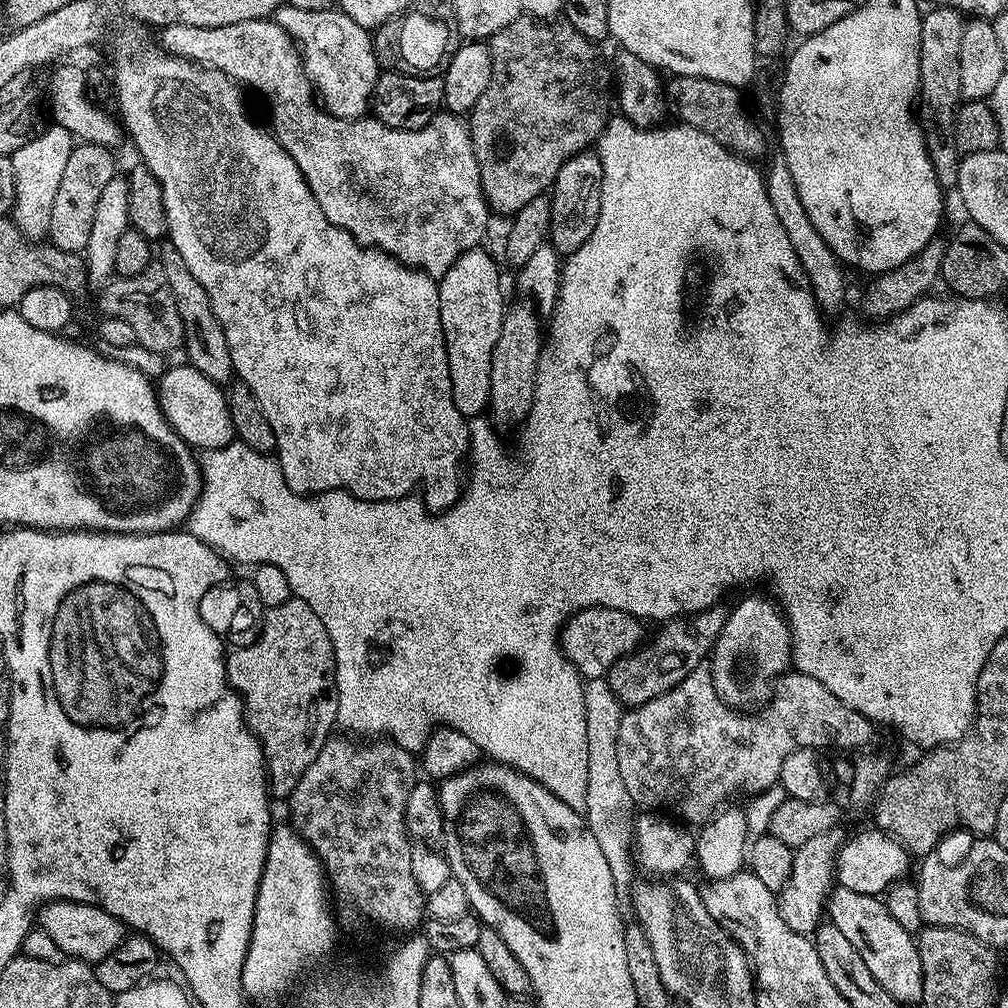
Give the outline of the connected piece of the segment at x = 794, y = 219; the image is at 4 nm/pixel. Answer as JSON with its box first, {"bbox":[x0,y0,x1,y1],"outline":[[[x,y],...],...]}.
{"bbox":[766,159,845,313],"outline":[[[783,159],[776,161],[766,168],[766,183],[770,206],[774,206],[774,214],[778,214],[778,222],[782,222],[782,230],[786,230],[786,238],[790,238],[790,246],[794,246],[794,254],[798,254],[798,262],[808,279],[808,285],[812,287],[812,293],[816,299],[816,306],[821,313],[836,312],[844,304],[844,272],[845,269],[840,259],[830,250],[830,246],[814,230],[814,222],[806,214],[802,206],[802,198],[798,198],[798,190],[794,186],[794,178],[790,170],[784,165]]]}

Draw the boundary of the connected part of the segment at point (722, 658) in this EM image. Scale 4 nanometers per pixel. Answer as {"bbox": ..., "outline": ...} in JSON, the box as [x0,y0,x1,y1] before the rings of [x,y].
{"bbox":[712,596,792,714],"outline":[[[748,596],[733,607],[712,647],[712,681],[720,699],[741,714],[752,714],[768,703],[778,681],[792,664],[792,631],[775,599]]]}

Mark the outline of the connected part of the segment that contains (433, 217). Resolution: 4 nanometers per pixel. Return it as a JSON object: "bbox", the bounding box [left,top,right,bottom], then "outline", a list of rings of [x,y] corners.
{"bbox":[158,18,490,278],"outline":[[[272,18],[213,28],[169,24],[161,32],[164,33],[158,44],[165,52],[192,60],[195,64],[207,64],[245,89],[253,88],[268,103],[271,131],[286,154],[294,158],[298,170],[302,170],[318,206],[322,206],[322,214],[326,214],[334,226],[350,233],[357,244],[379,248],[409,268],[419,268],[426,275],[439,278],[454,266],[463,252],[481,243],[480,239],[488,228],[490,209],[480,185],[480,171],[468,126],[459,115],[441,110],[418,130],[390,128],[374,118],[334,118],[318,103],[309,69],[297,45]]]}

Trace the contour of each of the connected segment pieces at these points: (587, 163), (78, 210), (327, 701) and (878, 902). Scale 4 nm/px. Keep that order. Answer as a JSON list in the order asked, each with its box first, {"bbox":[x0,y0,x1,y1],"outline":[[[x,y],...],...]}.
[{"bbox":[548,150,602,257],"outline":[[[585,150],[574,154],[558,170],[556,181],[550,189],[552,201],[552,213],[550,214],[550,226],[548,236],[550,243],[561,257],[568,257],[594,234],[594,226],[598,222],[600,213],[600,179],[602,178],[602,162],[595,151]]]},{"bbox":[47,143,117,253],"outline":[[[77,143],[73,147],[70,159],[66,162],[66,171],[62,174],[62,183],[58,186],[58,195],[54,198],[54,211],[50,213],[50,230],[47,239],[56,248],[61,248],[67,252],[83,253],[90,237],[90,228],[94,221],[94,210],[97,209],[98,198],[102,195],[102,190],[106,184],[117,175],[116,160],[113,149],[104,148],[101,144]]]},{"bbox":[226,598,337,797],"outline":[[[295,598],[282,602],[282,606],[267,609],[260,621],[260,632],[253,644],[244,648],[233,647],[226,656],[228,682],[240,698],[244,710],[246,727],[264,751],[264,766],[268,774],[270,792],[273,797],[291,796],[294,786],[306,774],[310,762],[318,758],[322,746],[333,735],[332,728],[337,727],[336,711],[336,659],[326,634],[326,626],[310,610],[306,602]]]},{"bbox":[826,886,923,1005],"outline":[[[836,886],[827,895],[826,916],[831,924],[842,930],[842,935],[854,945],[854,950],[862,954],[866,970],[882,982],[882,990],[890,993],[901,1005],[919,1005],[923,1001],[922,962],[913,933],[902,930],[902,926],[890,918],[890,910],[886,910],[883,899]]]}]

